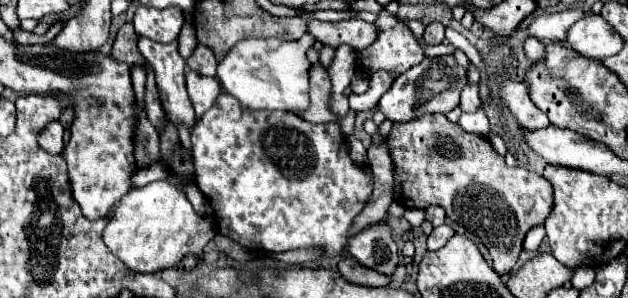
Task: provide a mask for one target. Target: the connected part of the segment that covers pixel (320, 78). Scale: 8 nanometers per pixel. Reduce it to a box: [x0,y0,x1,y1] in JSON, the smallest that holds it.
[297,65,337,123]

